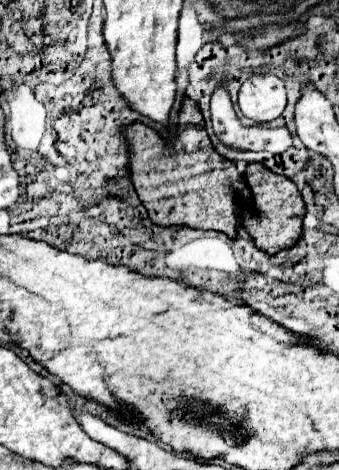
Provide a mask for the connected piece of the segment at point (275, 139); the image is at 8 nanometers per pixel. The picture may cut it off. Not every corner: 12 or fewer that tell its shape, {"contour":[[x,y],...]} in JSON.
{"contour":[[227,82],[211,96],[215,134],[231,148],[281,154],[287,128],[237,120]]}

